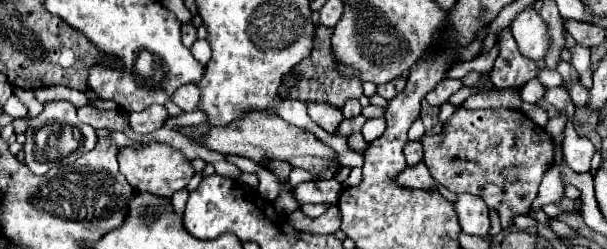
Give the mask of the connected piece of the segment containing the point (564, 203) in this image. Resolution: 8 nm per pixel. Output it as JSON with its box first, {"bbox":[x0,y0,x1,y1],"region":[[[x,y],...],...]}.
{"bbox":[554,196,582,214],"region":[[[562,196],[558,202],[554,202],[564,214],[580,214],[582,212],[582,200],[580,198],[576,198],[576,200],[572,200],[572,198],[568,198],[568,196]]]}

